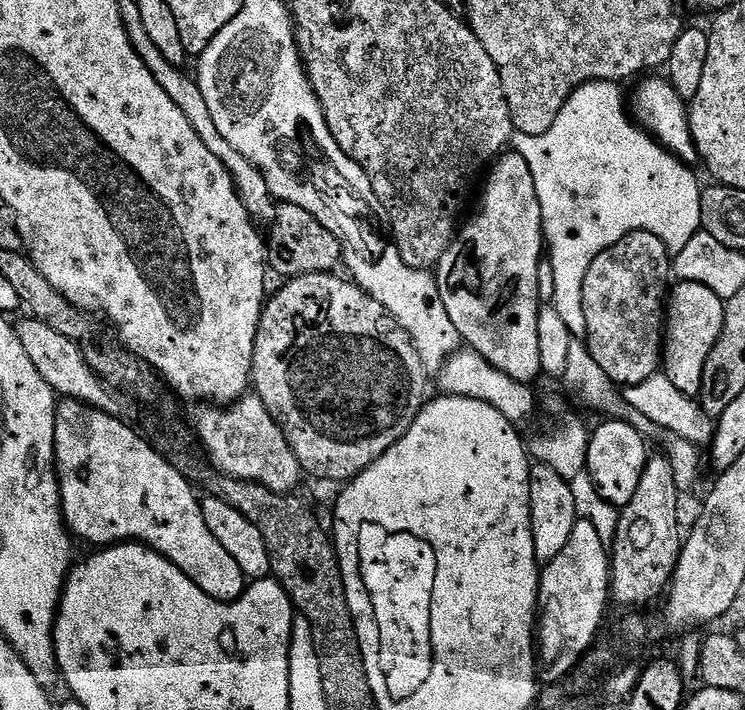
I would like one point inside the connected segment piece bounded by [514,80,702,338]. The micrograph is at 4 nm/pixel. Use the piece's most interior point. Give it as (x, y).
(598, 176)

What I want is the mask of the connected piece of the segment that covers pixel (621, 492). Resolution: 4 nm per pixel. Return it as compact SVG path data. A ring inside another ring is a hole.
M607 419L589 435L586 454L587 472L596 494L617 509L628 505L634 496L641 474L647 464L648 446L645 437L636 431L632 425L622 421Z

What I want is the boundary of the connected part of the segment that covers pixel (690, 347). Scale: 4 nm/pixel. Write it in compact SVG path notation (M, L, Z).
M681 280L673 283L667 293L660 368L673 386L687 396L695 397L700 391L706 358L724 325L724 305L725 301L714 290L698 282Z

